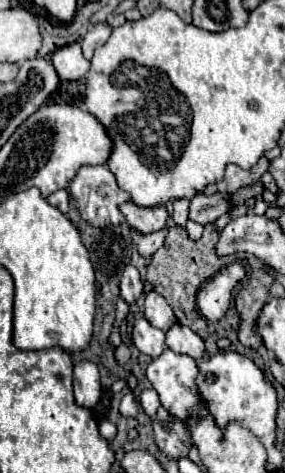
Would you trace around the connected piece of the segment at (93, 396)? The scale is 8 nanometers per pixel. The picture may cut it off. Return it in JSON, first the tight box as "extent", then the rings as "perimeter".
{"extent":[73,360,101,408],"perimeter":[[[81,360],[75,364],[73,390],[75,390],[75,402],[79,406],[93,408],[99,402],[101,384],[99,384],[99,368],[95,362]]]}

